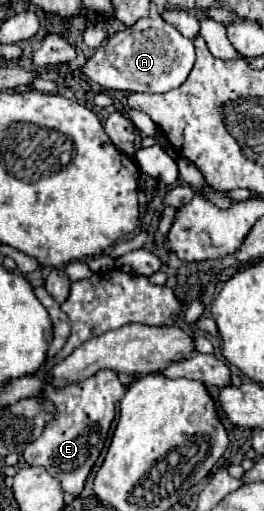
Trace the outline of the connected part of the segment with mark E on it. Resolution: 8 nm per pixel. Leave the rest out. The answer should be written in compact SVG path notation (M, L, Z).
M100 369L100 373L94 373L84 381L68 383L64 387L54 387L52 381L54 379L50 375L44 377L44 387L36 399L52 403L56 417L48 421L42 435L24 449L24 459L28 465L40 465L56 477L64 493L80 495L104 449L108 429L116 417L116 403L124 397L126 387L118 381L118 375L112 373L112 369Z

